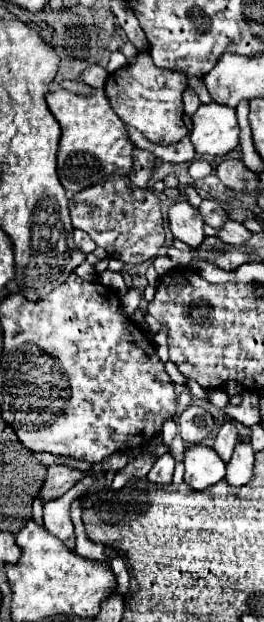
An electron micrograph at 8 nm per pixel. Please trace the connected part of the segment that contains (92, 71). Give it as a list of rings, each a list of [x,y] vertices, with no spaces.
[[[92,65],[88,67],[80,76],[80,80],[91,87],[104,87],[109,73],[107,70],[99,65]]]

